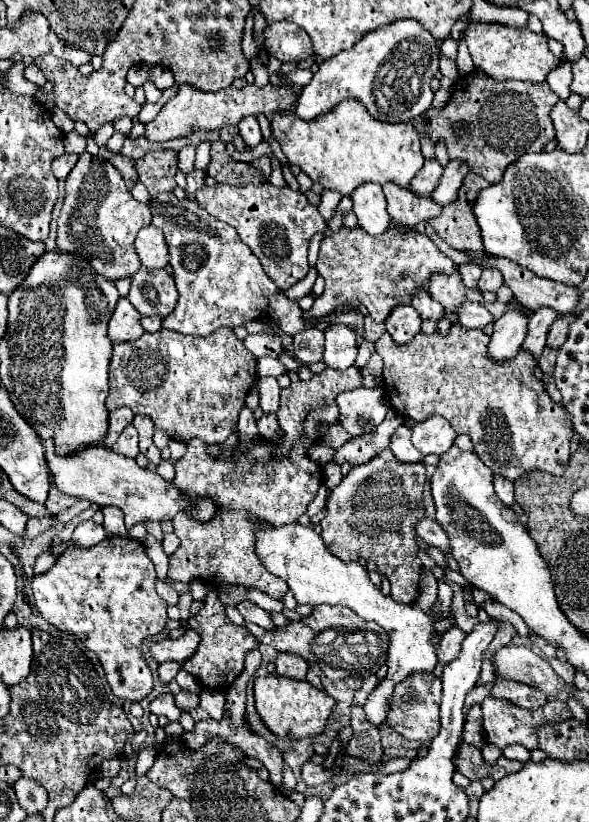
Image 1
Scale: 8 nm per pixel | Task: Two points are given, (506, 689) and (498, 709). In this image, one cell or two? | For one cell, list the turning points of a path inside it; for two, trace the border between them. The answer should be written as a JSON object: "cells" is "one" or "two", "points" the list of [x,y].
{"cells":"two","points":[[490,695],[509,700],[516,704],[516,706],[520,706],[523,709],[527,708],[528,710],[537,710],[545,706],[549,701]]}

